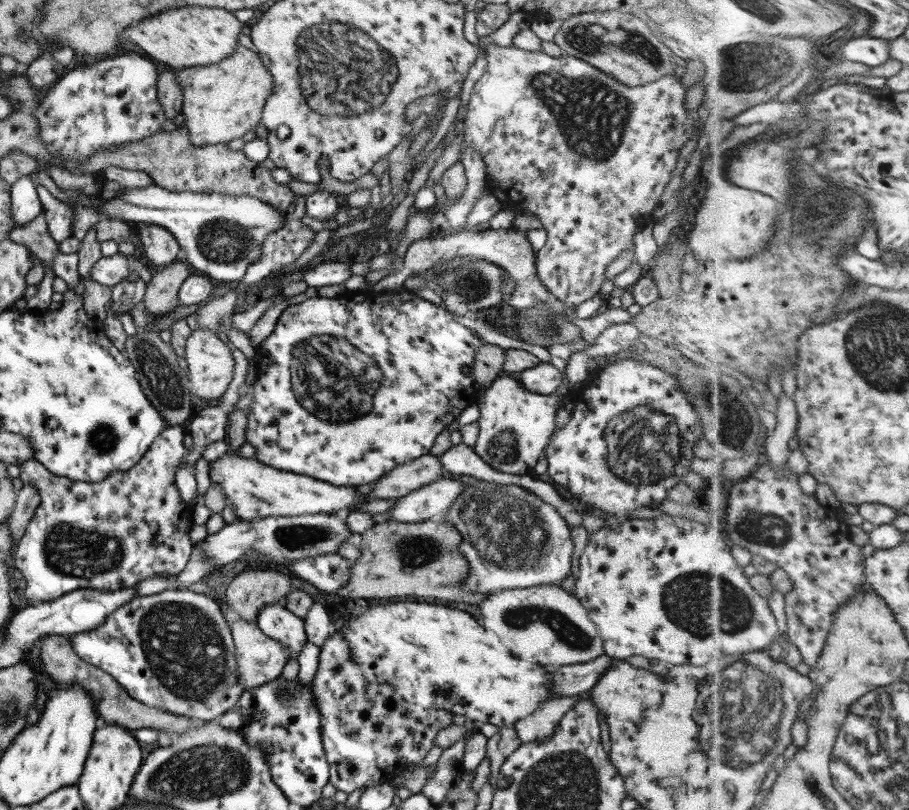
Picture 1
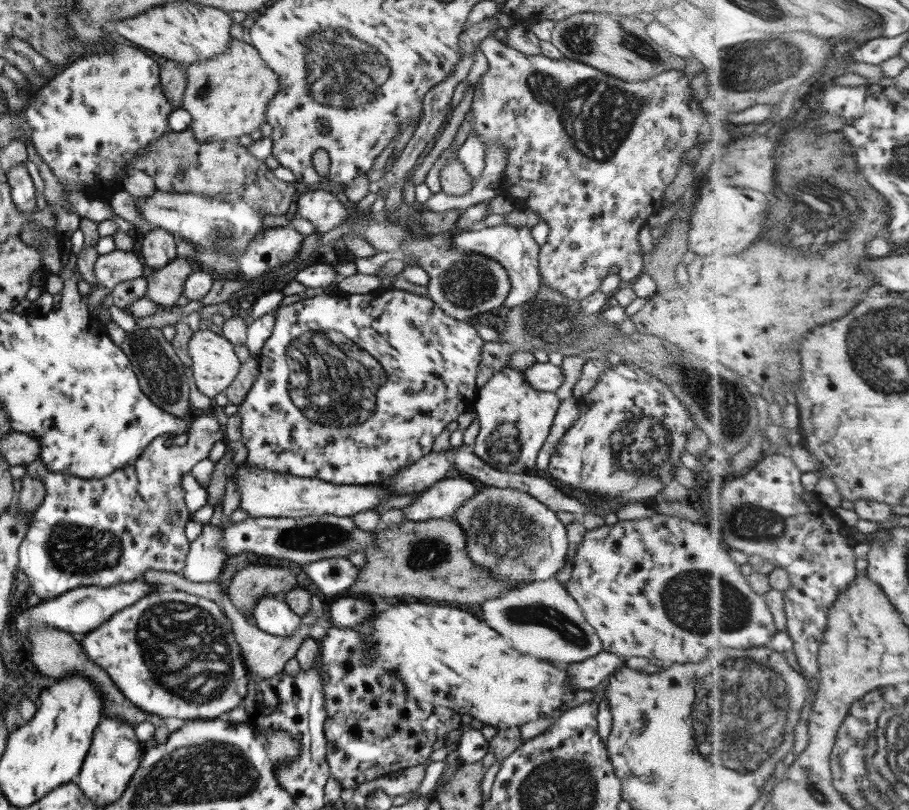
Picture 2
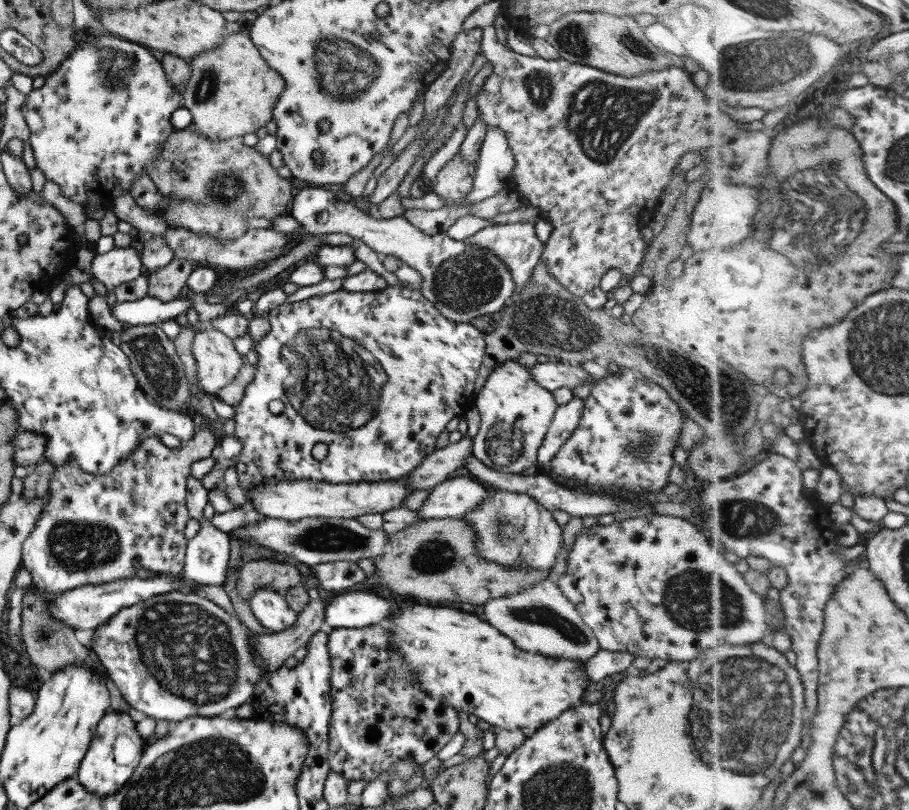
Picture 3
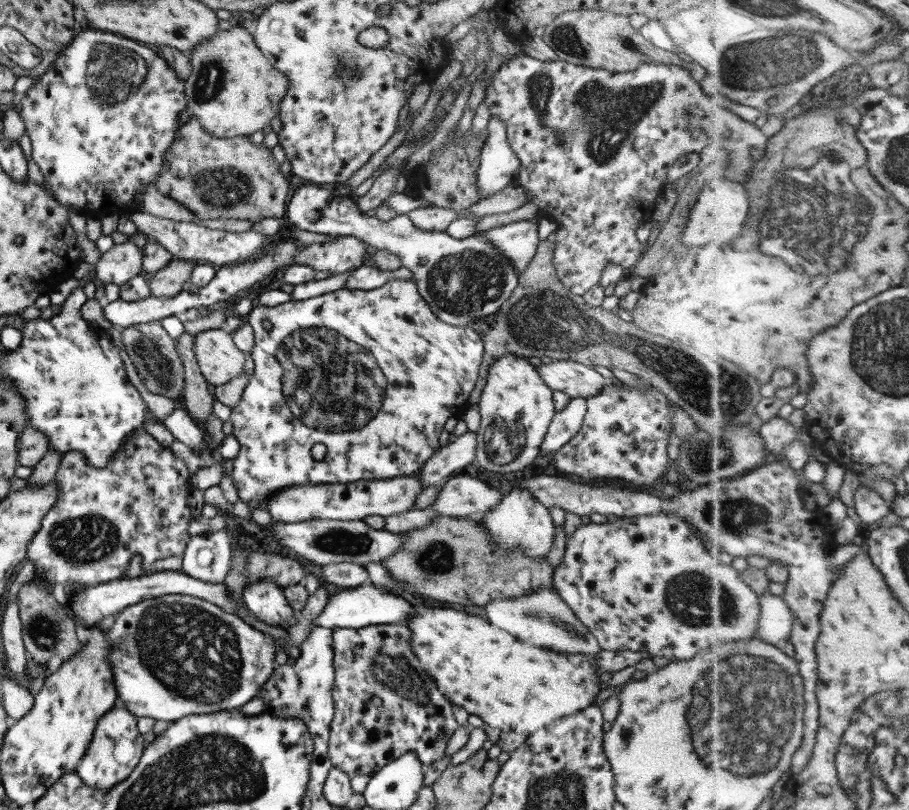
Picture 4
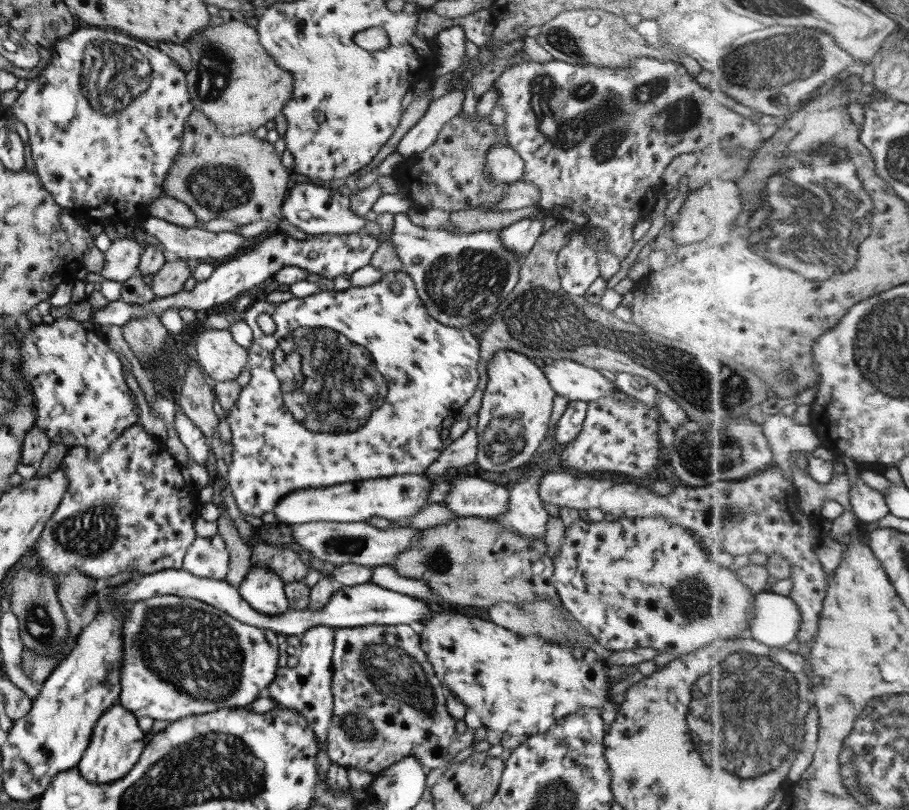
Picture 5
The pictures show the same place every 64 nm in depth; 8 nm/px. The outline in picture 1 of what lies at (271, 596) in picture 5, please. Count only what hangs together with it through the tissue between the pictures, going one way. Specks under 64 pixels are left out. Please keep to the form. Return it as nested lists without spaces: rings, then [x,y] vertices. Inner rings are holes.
[[[274,603],[259,610],[254,623],[265,636],[283,644],[283,648],[289,652],[289,658],[296,659],[307,642],[302,619],[293,616],[282,603]]]

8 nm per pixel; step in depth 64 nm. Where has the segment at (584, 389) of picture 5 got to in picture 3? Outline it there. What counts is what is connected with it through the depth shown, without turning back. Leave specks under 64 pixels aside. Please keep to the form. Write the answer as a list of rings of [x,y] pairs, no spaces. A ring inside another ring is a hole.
[[[558,361],[550,363],[535,363],[529,368],[531,378],[541,387],[549,392],[554,392],[561,387],[573,389],[579,383],[587,383],[587,374],[583,372],[583,368],[577,363],[568,363],[567,361]]]

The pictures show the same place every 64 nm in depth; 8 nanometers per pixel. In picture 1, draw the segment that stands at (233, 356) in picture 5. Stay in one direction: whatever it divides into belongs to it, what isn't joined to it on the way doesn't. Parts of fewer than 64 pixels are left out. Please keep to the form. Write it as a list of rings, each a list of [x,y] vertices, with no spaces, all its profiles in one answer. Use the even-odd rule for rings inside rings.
[[[193,330],[185,339],[184,359],[187,362],[187,378],[189,378],[190,394],[205,401],[202,405],[213,405],[233,379],[235,360],[231,356],[229,344],[223,343],[209,330]]]

